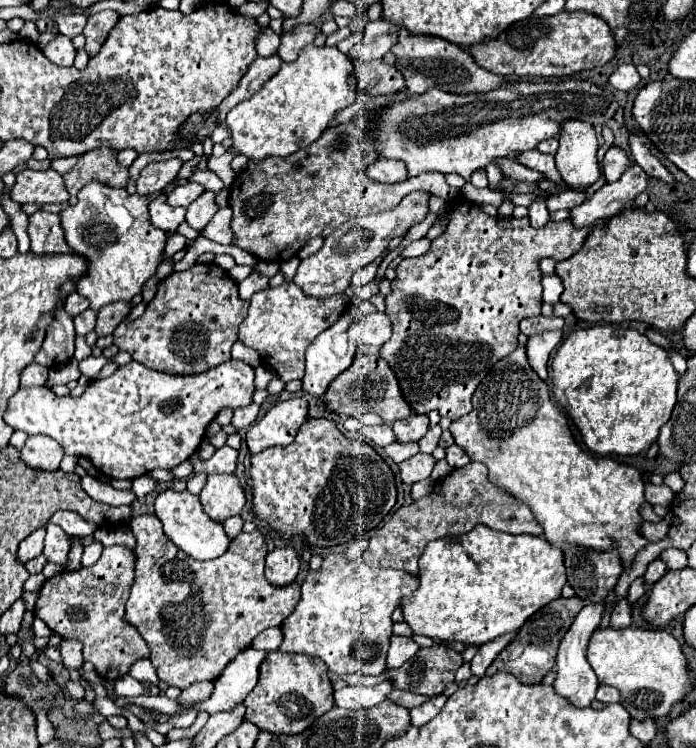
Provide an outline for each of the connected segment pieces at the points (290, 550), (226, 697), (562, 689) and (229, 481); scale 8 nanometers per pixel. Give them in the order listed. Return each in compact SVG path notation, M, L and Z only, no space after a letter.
M292 545L276 547L266 557L266 579L272 585L284 587L296 579L298 565L300 565L298 553Z
M244 649L242 653L238 653L238 657L230 661L230 665L226 665L222 675L214 681L212 695L206 701L194 705L194 709L214 715L240 705L244 697L254 689L258 681L258 667L264 661L264 657L266 651L256 649Z
M600 601L598 605L588 603L582 607L582 611L576 615L572 627L568 629L566 637L560 641L560 649L556 655L556 665L554 665L554 673L556 673L556 681L552 683L554 691L558 695L562 695L564 699L568 699L574 707L590 707L590 703L594 701L596 689L598 689L598 681L596 681L596 673L592 671L592 667L586 661L586 645L590 641L590 635L594 629L598 629L600 621L602 621L602 613L604 613L604 603Z
M214 473L208 475L208 481L200 491L200 501L214 521L224 521L232 515L240 515L246 499L236 475Z

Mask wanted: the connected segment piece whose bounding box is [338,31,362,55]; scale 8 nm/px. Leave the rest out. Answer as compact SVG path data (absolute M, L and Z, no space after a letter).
M352 31L346 39L342 39L342 41L338 43L338 49L340 49L344 55L348 55L350 49L352 49L360 39L362 39L362 31Z

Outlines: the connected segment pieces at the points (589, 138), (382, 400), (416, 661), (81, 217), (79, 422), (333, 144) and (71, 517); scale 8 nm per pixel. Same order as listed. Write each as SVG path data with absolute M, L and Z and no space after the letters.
M564 121L558 137L560 147L556 151L556 167L570 187L588 191L600 177L598 169L598 141L592 125L584 121Z
M356 353L350 369L336 377L330 383L330 389L326 389L326 397L322 397L322 403L328 411L338 413L342 417L362 417L364 413L376 413L380 415L386 423L392 423L396 419L406 419L412 415L408 403L404 401L398 381L388 367L388 363L374 353Z
M434 643L432 647L420 647L418 653L410 661L406 661L406 665L402 665L400 669L388 669L386 673L382 673L378 677L362 677L362 685L376 685L382 681L390 681L394 685L394 689L406 689L406 691L412 691L418 695L434 697L434 695L440 695L450 681L454 681L454 673L462 663L464 661L462 661L460 653L456 653L454 649L450 649L444 643Z
M88 183L80 193L78 193L78 203L74 206L68 206L60 213L62 219L62 229L66 243L72 247L74 253L86 257L88 261L88 273L82 275L82 279L76 281L76 291L90 301L90 307L98 311L100 307L114 303L114 301L132 301L134 295L142 291L142 285L156 273L156 267L160 265L162 251L166 245L166 235L164 231L156 229L148 221L148 197L140 195L128 195L126 189L116 189L108 187L104 183Z
M230 359L202 375L182 377L168 375L144 367L142 363L130 361L118 367L110 377L90 381L80 397L58 397L48 387L20 387L10 405L6 407L4 421L14 431L28 435L48 435L58 441L66 455L86 457L92 465L110 479L134 479L150 473L152 469L174 469L176 465L190 459L200 447L208 423L218 415L222 407L244 407L252 403L254 393L254 369L240 361Z
M338 125L334 129L326 129L318 141L304 147L302 151L290 155L290 157L264 157L262 161L248 161L248 169L244 169L234 183L230 185L230 199L228 205L232 209L232 233L234 233L234 245L248 251L256 259L264 261L288 261L294 257L300 247L312 239L312 237L328 237L334 233L336 227L342 223L364 217L370 213L382 213L384 209L394 209L406 193L412 191L430 191L432 195L442 197L444 201L450 201L456 189L452 189L442 173L424 173L420 177L406 179L406 183L394 183L384 185L376 183L366 177L368 165L372 165L378 159L378 153L374 151L374 145L362 137L362 131L356 125Z
M56 511L50 521L56 523L58 527L62 527L66 533L80 535L80 537L92 535L92 533L98 529L98 525L82 519L82 517L80 517L78 513L74 513L74 511Z

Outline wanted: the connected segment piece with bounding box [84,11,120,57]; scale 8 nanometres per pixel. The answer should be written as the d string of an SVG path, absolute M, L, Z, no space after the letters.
M100 11L88 17L88 23L84 27L84 37L86 37L86 53L90 57L94 57L100 51L102 43L106 41L110 29L116 25L118 17L120 15L116 11Z

